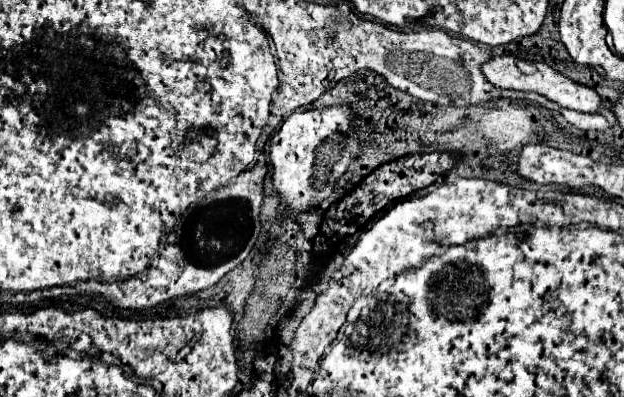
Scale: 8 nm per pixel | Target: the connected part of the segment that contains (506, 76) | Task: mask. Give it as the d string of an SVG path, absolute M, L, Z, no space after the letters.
M502 54L502 56L492 56L488 62L484 62L482 74L496 88L538 92L538 94L550 98L552 102L558 102L564 108L572 108L572 110L578 110L578 112L592 112L592 114L598 112L598 108L600 108L600 96L592 88L572 82L570 78L562 76L558 70L554 70L546 62L526 62L526 60L520 60L516 56Z

